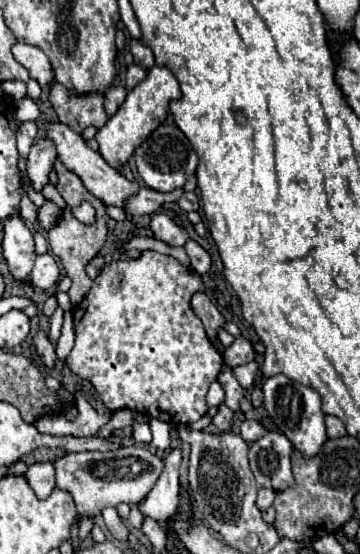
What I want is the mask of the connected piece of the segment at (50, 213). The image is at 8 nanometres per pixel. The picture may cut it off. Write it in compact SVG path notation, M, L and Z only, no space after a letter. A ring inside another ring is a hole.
M45 201L43 207L39 209L37 221L39 221L39 225L41 225L45 231L49 231L51 227L55 227L55 225L49 225L49 223L55 223L55 221L59 219L59 215L61 215L61 209L59 209L53 201Z

